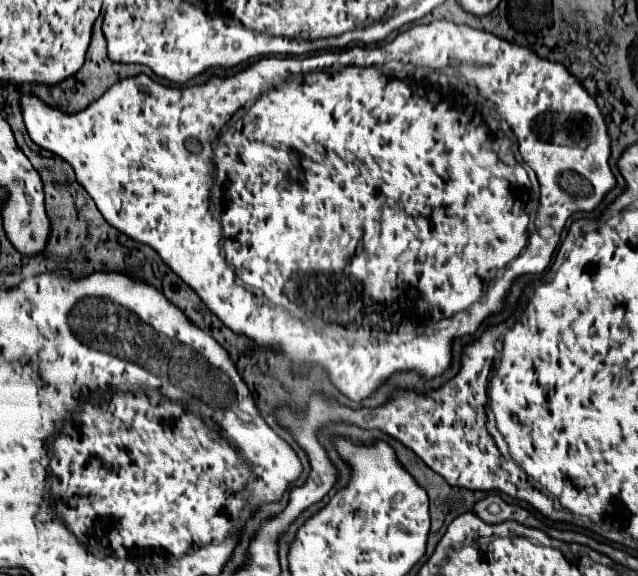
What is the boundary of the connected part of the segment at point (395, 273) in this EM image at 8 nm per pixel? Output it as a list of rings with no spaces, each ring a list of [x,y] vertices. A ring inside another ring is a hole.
[[[436,20],[436,22],[424,24],[424,26],[412,26],[410,30],[398,34],[388,44],[364,46],[364,48],[358,48],[356,45],[344,50],[329,50],[324,54],[316,54],[314,56],[314,74],[304,74],[302,78],[292,78],[290,82],[284,82],[280,86],[280,82],[284,78],[288,78],[288,74],[284,72],[284,60],[286,58],[262,58],[256,64],[248,66],[246,70],[238,72],[236,76],[212,78],[206,84],[190,86],[190,88],[170,88],[160,82],[154,82],[146,74],[138,74],[134,78],[116,82],[102,98],[92,102],[92,106],[88,106],[86,112],[78,112],[74,116],[48,106],[32,92],[20,96],[20,108],[22,108],[24,124],[33,142],[36,142],[40,148],[46,148],[46,150],[62,156],[66,162],[72,164],[78,182],[94,198],[94,202],[96,202],[98,210],[102,212],[102,216],[106,218],[106,222],[110,222],[114,228],[128,234],[136,242],[152,246],[160,254],[160,258],[172,268],[172,272],[176,272],[204,300],[204,304],[214,314],[218,314],[218,318],[230,330],[234,330],[236,334],[246,334],[260,346],[280,348],[294,362],[320,364],[330,374],[332,384],[354,402],[368,398],[394,370],[416,370],[418,374],[426,374],[426,376],[442,374],[444,368],[450,364],[450,340],[454,336],[472,334],[476,330],[476,326],[486,319],[486,316],[502,310],[502,298],[508,292],[508,288],[516,276],[536,274],[548,266],[550,256],[560,240],[560,232],[562,232],[566,220],[570,218],[570,214],[574,214],[578,210],[584,210],[584,212],[594,210],[600,204],[600,200],[604,198],[604,194],[616,186],[614,174],[608,166],[610,138],[606,134],[606,124],[602,122],[602,114],[600,114],[596,102],[586,94],[586,90],[582,90],[582,84],[574,76],[566,74],[566,68],[562,64],[542,60],[542,58],[534,56],[528,48],[520,48],[516,44],[500,40],[490,32],[476,30],[470,26],[458,26],[458,24],[452,24],[446,20]],[[392,60],[398,60],[404,64],[414,64],[414,66],[406,66],[402,70],[388,72],[388,74],[384,72],[384,68],[376,68],[378,64],[386,64]],[[452,60],[456,60],[460,64],[462,76],[466,80],[472,78],[474,82],[466,84],[454,68],[446,68],[446,70],[416,68],[416,66],[448,66]],[[368,86],[372,86],[372,90],[374,90],[372,94],[368,94],[368,90],[370,90]],[[478,94],[486,96],[488,102],[484,98],[480,98]],[[250,100],[254,104],[250,106],[246,116],[240,122],[236,122],[232,128],[226,128],[226,132],[222,132],[224,124],[240,108],[244,108],[244,104]],[[500,118],[504,122],[508,122],[508,126],[516,134],[522,160],[536,172],[536,178],[542,178],[540,204],[536,210],[534,226],[536,226],[536,230],[544,228],[544,226],[552,226],[552,232],[554,232],[552,238],[542,238],[534,230],[534,232],[530,232],[530,240],[528,240],[530,206],[534,202],[532,186],[530,186],[524,166],[518,164],[512,156],[512,150],[510,150],[512,140],[508,136],[508,128],[502,130],[504,124]],[[554,118],[586,118],[586,120],[590,120],[590,124],[596,128],[594,140],[588,142],[586,146],[554,142],[554,138],[550,134],[550,122]],[[332,156],[336,156],[336,176],[332,176],[332,172],[328,172],[328,170],[332,170]],[[476,178],[482,178],[484,196],[480,196],[482,192],[480,192],[480,186],[476,186]],[[566,182],[570,182],[568,186],[572,188],[572,192],[566,190]],[[210,188],[212,188],[212,196],[214,196],[214,208],[222,210],[222,216],[220,216],[222,226],[214,218],[214,214],[208,206]],[[222,228],[224,228],[224,236],[234,240],[234,248],[226,248],[226,252],[230,250],[228,262],[232,264],[234,270],[230,270],[230,264],[226,262],[226,256],[222,254],[222,240],[220,240]],[[238,280],[242,284],[258,288],[262,292],[262,296],[254,294],[254,290],[246,290],[246,286],[242,286]]]

